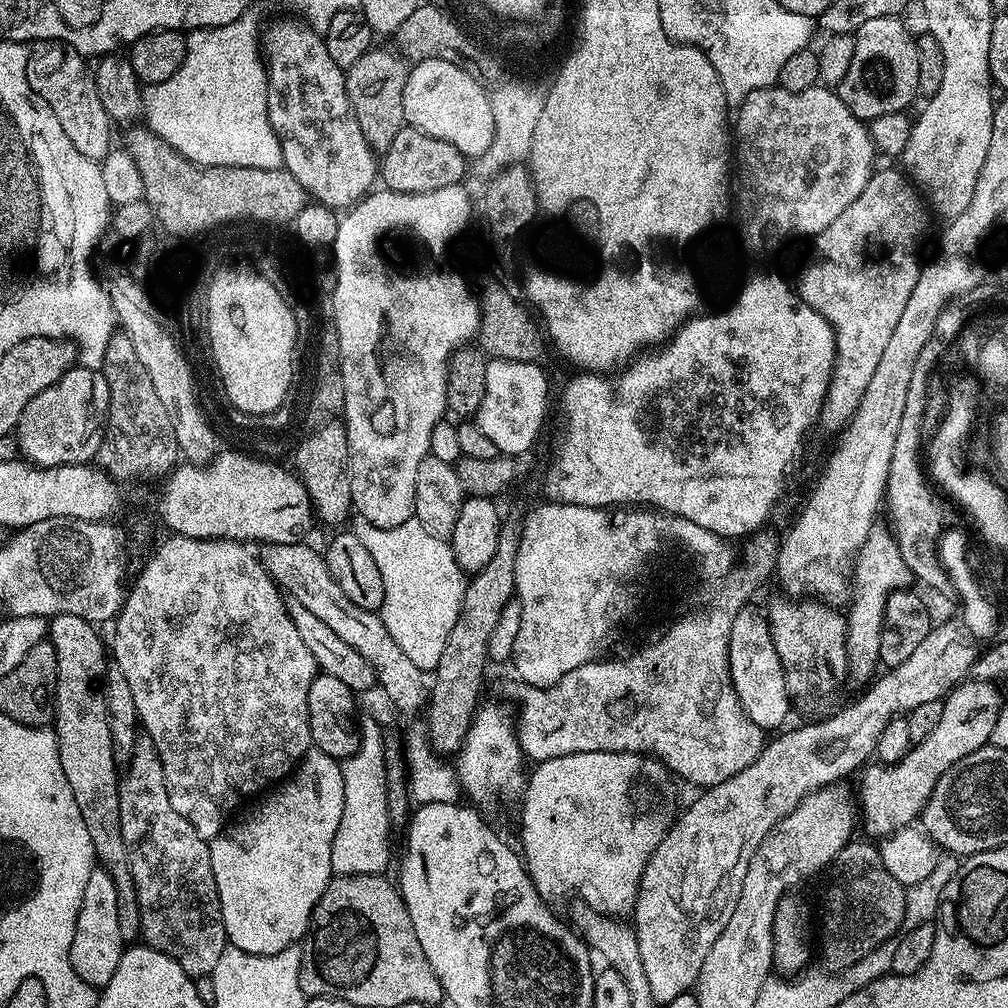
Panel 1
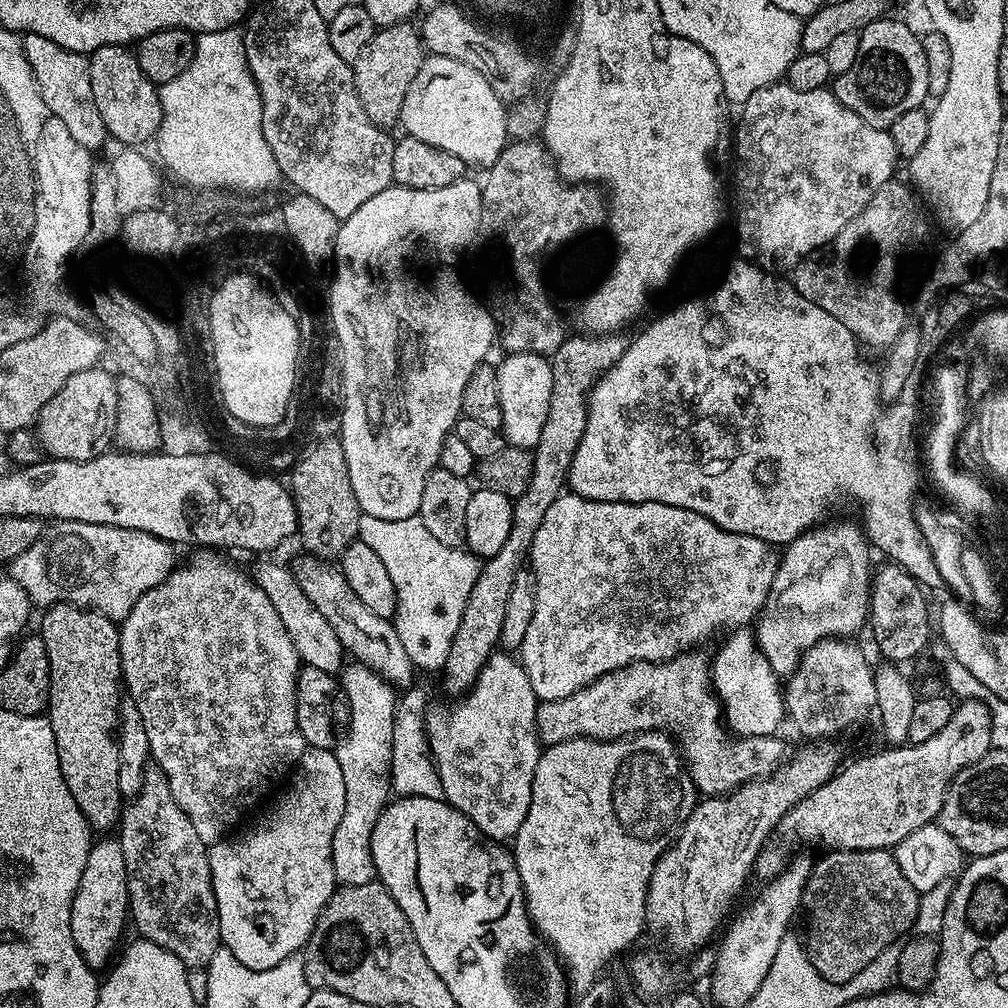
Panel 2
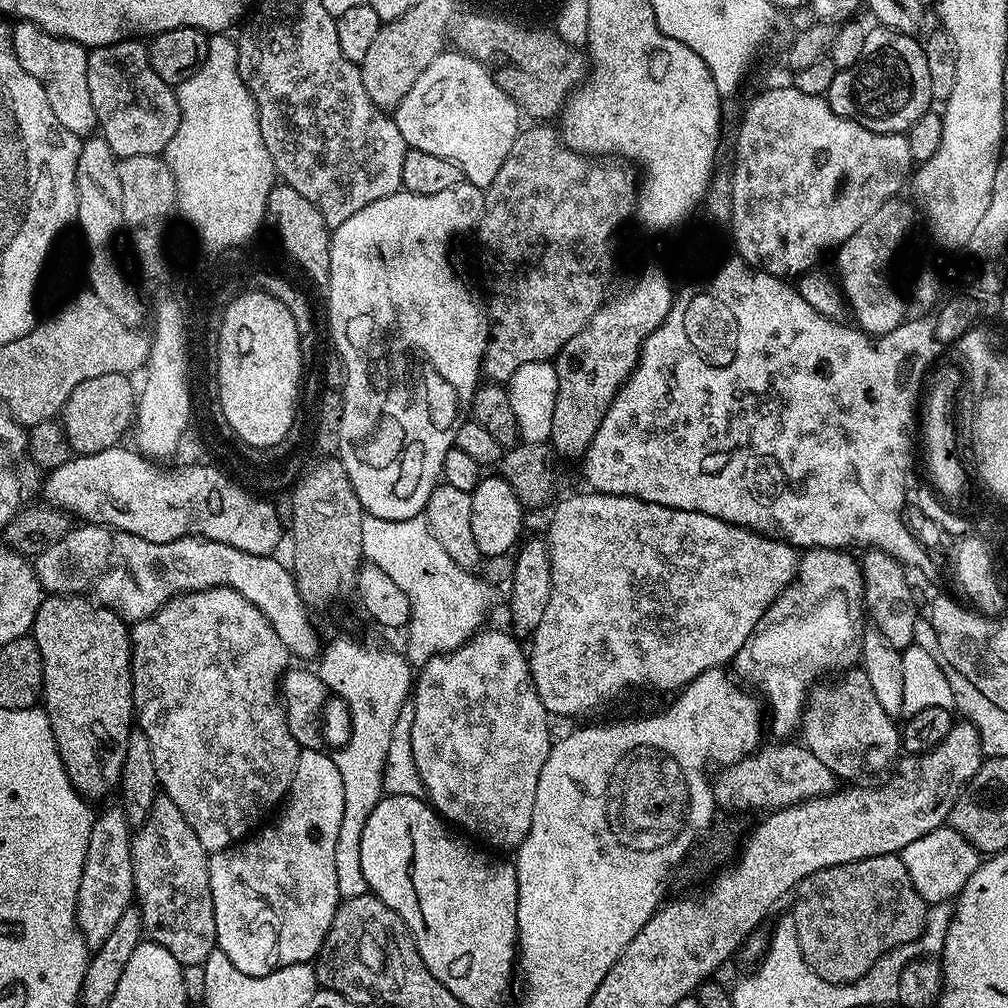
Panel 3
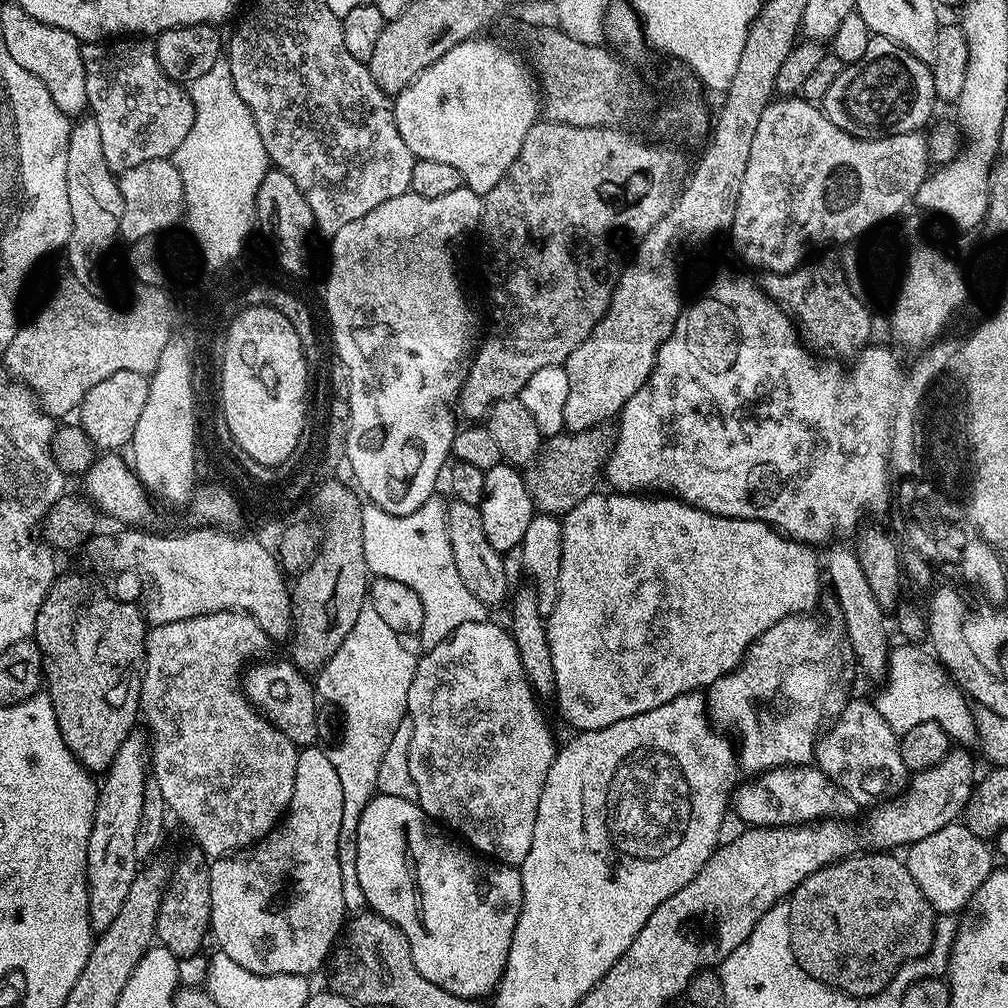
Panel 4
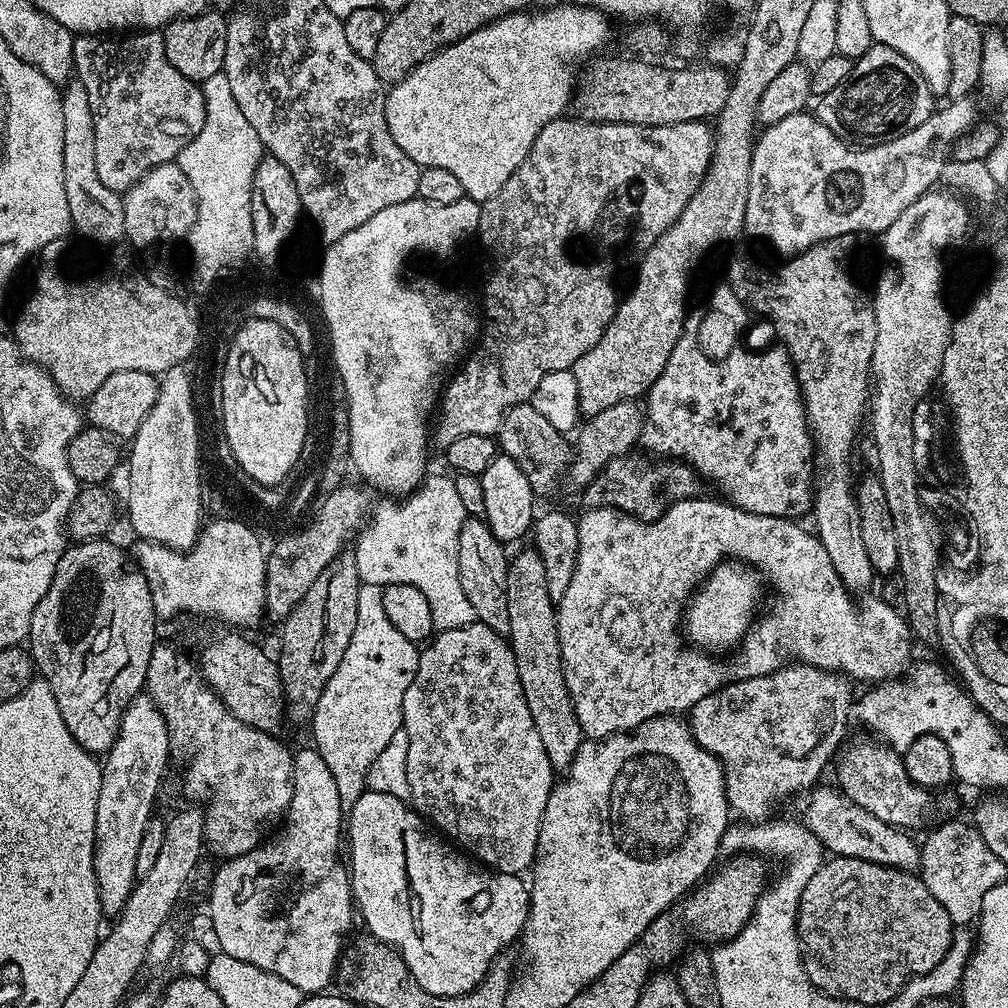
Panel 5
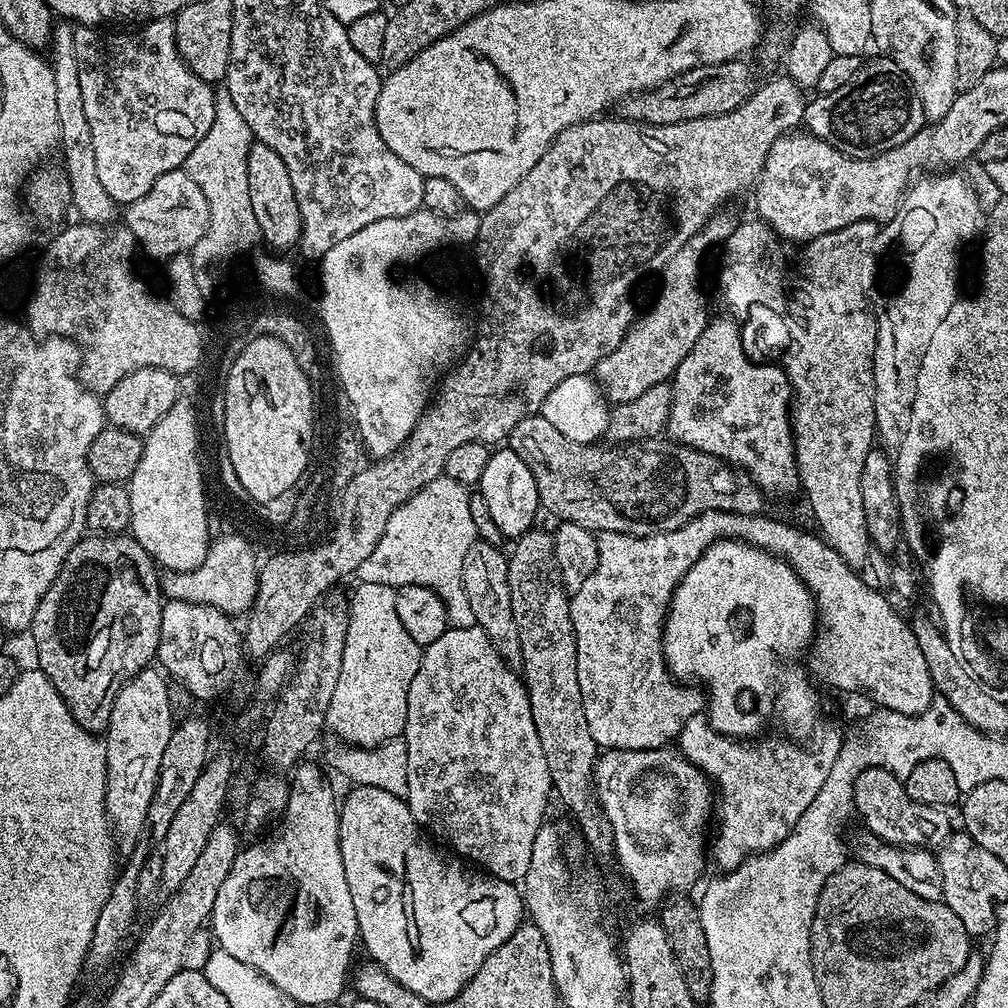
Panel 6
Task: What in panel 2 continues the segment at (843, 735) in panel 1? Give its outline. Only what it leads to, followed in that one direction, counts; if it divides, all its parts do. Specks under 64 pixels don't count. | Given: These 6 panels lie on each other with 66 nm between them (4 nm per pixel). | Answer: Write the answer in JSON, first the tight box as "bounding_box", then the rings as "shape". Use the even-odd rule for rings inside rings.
{"bounding_box":[645,742,840,954],"shape":[[[828,742],[805,745],[806,748],[793,757],[791,755],[771,776],[752,780],[723,797],[705,797],[697,803],[681,825],[673,844],[660,856],[651,872],[645,912],[645,925],[650,932],[660,936],[676,952],[695,954],[708,946],[749,874],[753,873],[755,863],[767,845],[766,840],[775,833],[781,818],[836,774],[840,754],[830,745]]]}

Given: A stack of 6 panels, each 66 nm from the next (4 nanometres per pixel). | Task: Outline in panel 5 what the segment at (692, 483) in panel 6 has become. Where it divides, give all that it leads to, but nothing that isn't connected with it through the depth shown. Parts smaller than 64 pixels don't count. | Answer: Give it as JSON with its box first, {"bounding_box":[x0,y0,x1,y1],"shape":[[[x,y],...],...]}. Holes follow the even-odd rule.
{"bounding_box":[498,403,702,520],"shape":[[[532,403],[519,404],[510,409],[502,418],[498,433],[498,448],[505,456],[518,462],[518,470],[526,474],[533,493],[537,497],[548,496],[556,488],[556,475],[565,471],[570,460],[570,444],[566,441],[565,433],[554,430]],[[632,454],[621,456],[604,467],[604,471],[586,489],[589,505],[619,508],[640,520],[659,520],[670,506],[693,499],[702,487],[696,473],[679,460],[660,458],[652,462],[656,464],[639,464],[634,457]]]}

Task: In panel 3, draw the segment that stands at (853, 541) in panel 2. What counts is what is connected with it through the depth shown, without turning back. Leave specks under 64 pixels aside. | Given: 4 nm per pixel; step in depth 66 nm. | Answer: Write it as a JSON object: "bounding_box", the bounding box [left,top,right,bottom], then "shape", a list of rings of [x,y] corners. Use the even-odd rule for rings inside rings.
{"bounding_box":[734,548,863,738],"shape":[[[809,548],[807,549],[807,551],[805,551],[803,553],[803,555],[801,555],[799,557],[797,566],[796,566],[796,578],[795,580],[792,581],[791,584],[788,585],[787,588],[784,589],[783,592],[781,592],[780,597],[778,599],[776,599],[776,601],[774,601],[774,603],[767,608],[766,611],[764,611],[764,613],[762,614],[762,618],[760,619],[760,621],[758,622],[758,626],[754,626],[754,630],[752,631],[752,633],[750,634],[750,638],[746,638],[746,642],[744,643],[744,645],[738,650],[738,654],[736,655],[735,661],[734,661],[734,667],[736,667],[736,672],[738,675],[741,676],[742,679],[745,680],[746,683],[748,684],[753,684],[754,687],[757,688],[757,690],[755,689],[755,691],[757,693],[759,693],[759,695],[762,697],[763,700],[763,696],[764,695],[764,700],[763,703],[766,705],[767,708],[767,704],[768,703],[768,708],[770,711],[772,711],[772,732],[774,735],[776,735],[776,738],[788,738],[791,736],[788,736],[791,734],[791,732],[795,733],[797,731],[797,729],[799,729],[800,726],[800,717],[804,715],[804,706],[805,703],[807,701],[808,698],[808,693],[812,691],[814,685],[817,683],[817,681],[819,681],[821,679],[820,676],[823,674],[823,672],[836,672],[839,673],[841,670],[848,670],[851,669],[853,667],[853,665],[855,665],[857,663],[857,661],[859,661],[860,658],[860,642],[858,637],[861,635],[862,632],[862,627],[860,628],[860,614],[862,615],[862,597],[863,597],[863,574],[861,572],[861,561],[859,559],[857,559],[857,557],[855,556],[852,557],[853,553],[851,551],[842,549],[842,548]]]}

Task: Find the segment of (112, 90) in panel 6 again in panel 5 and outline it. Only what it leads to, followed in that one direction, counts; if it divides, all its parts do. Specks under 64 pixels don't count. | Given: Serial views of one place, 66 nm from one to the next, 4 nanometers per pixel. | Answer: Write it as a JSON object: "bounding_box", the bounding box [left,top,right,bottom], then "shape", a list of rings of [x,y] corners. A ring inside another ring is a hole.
{"bounding_box":[72,30,206,194],"shape":[[[136,30],[131,34],[80,34],[72,42],[75,79],[86,88],[94,120],[94,151],[98,177],[110,190],[123,194],[148,171],[170,163],[202,130],[206,118],[201,85],[182,78],[166,59],[164,37],[156,30]]]}

